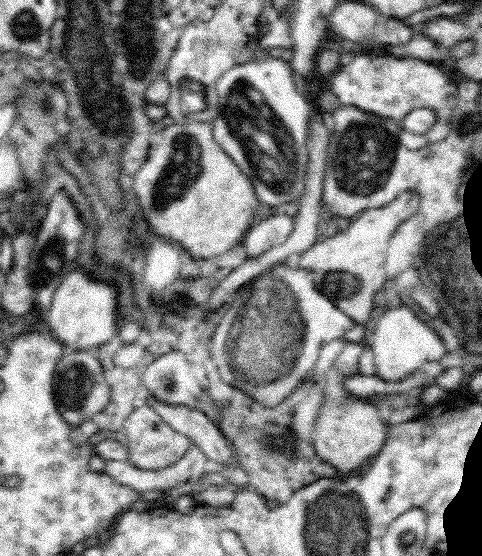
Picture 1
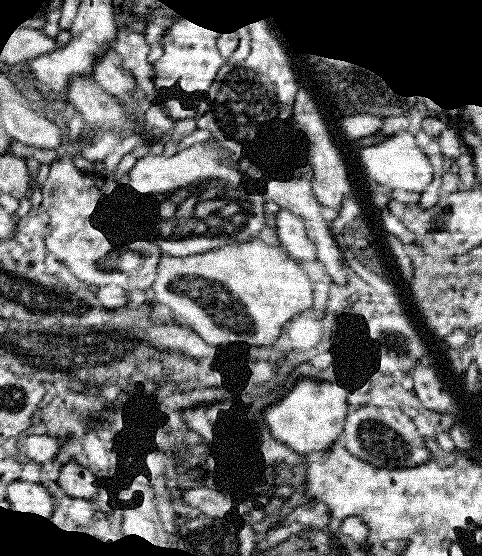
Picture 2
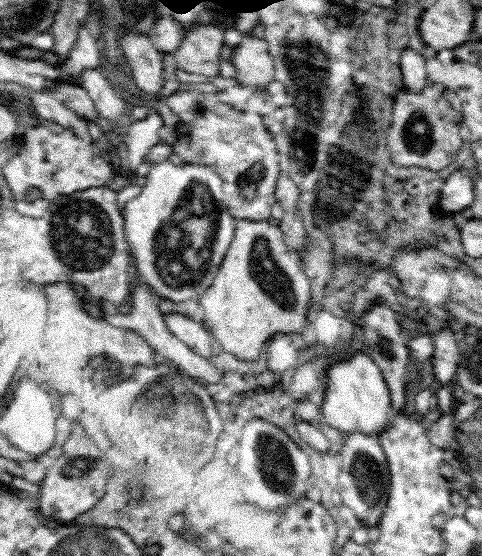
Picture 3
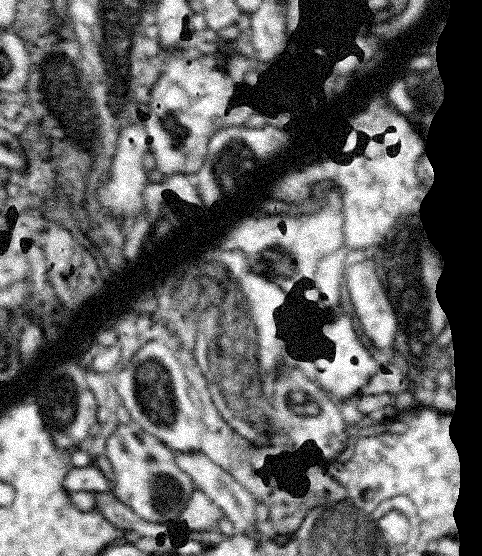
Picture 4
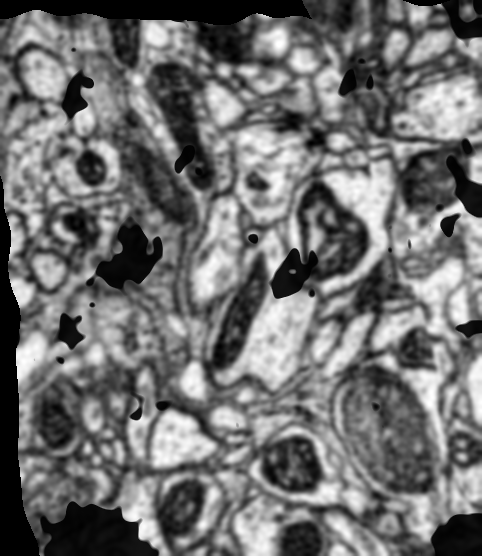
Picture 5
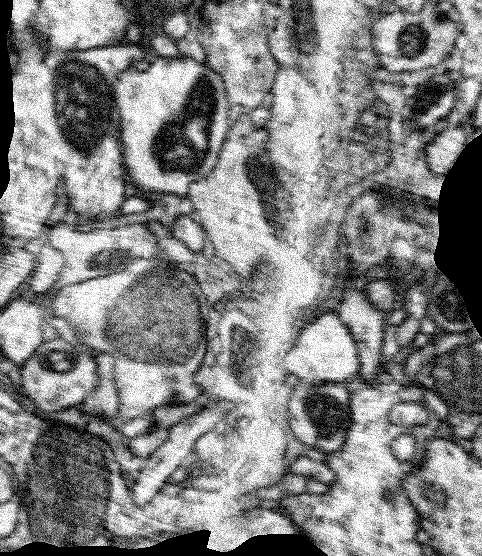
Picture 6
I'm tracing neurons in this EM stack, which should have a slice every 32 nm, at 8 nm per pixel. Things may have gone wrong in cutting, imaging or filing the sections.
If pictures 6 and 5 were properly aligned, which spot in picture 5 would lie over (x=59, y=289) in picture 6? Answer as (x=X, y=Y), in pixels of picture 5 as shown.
(x=448, y=343)

